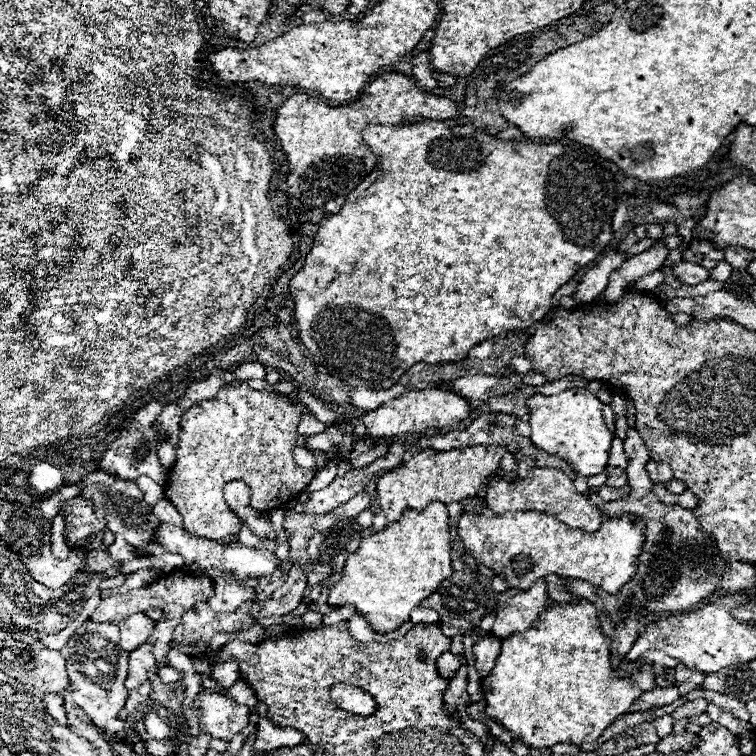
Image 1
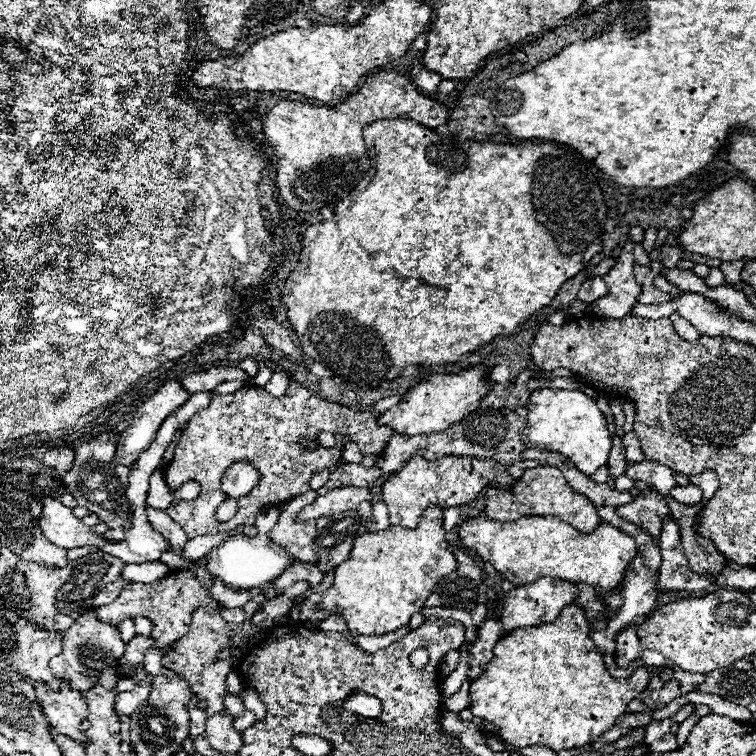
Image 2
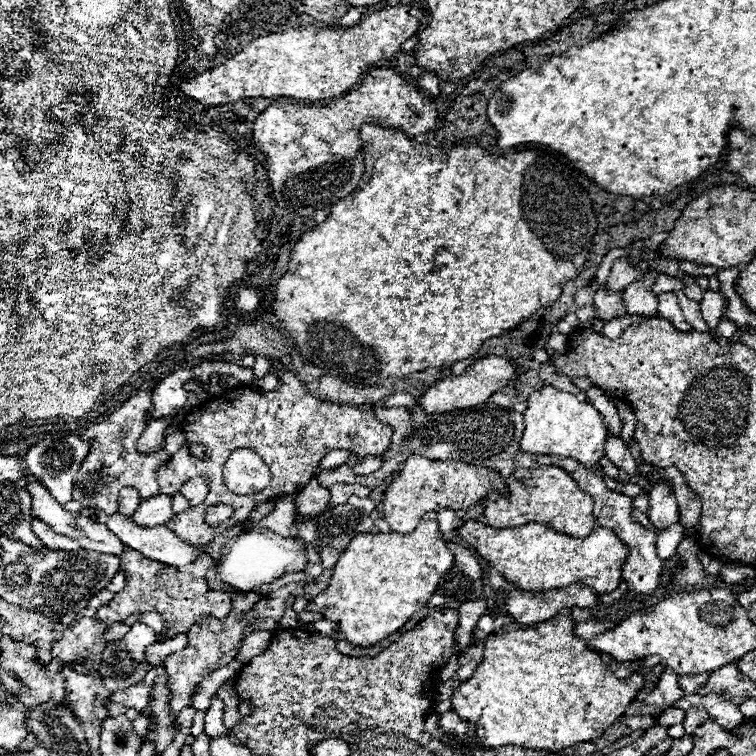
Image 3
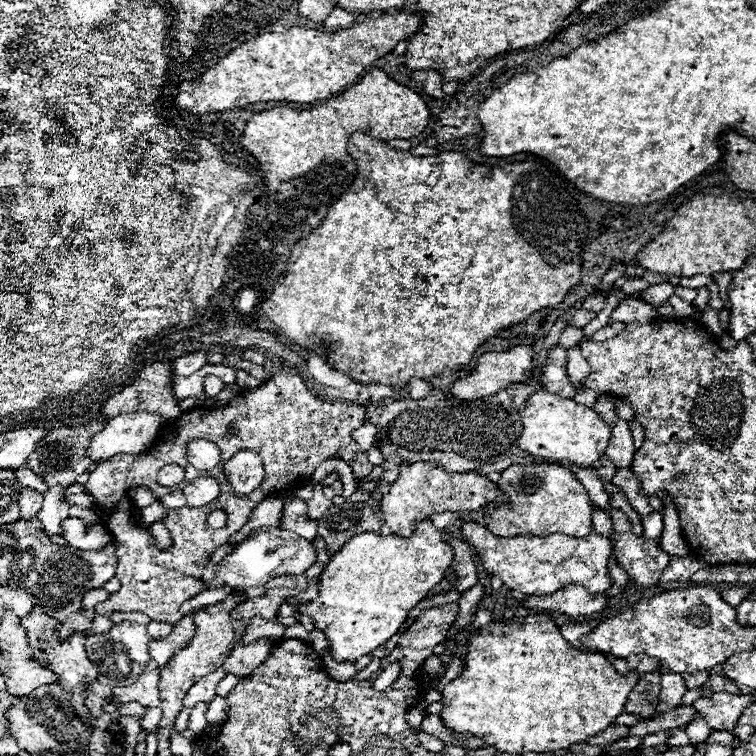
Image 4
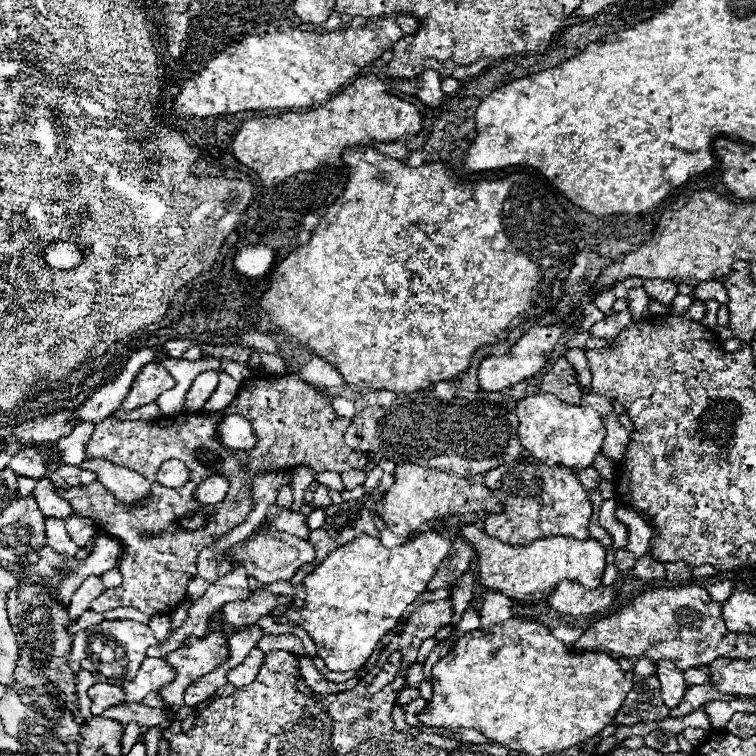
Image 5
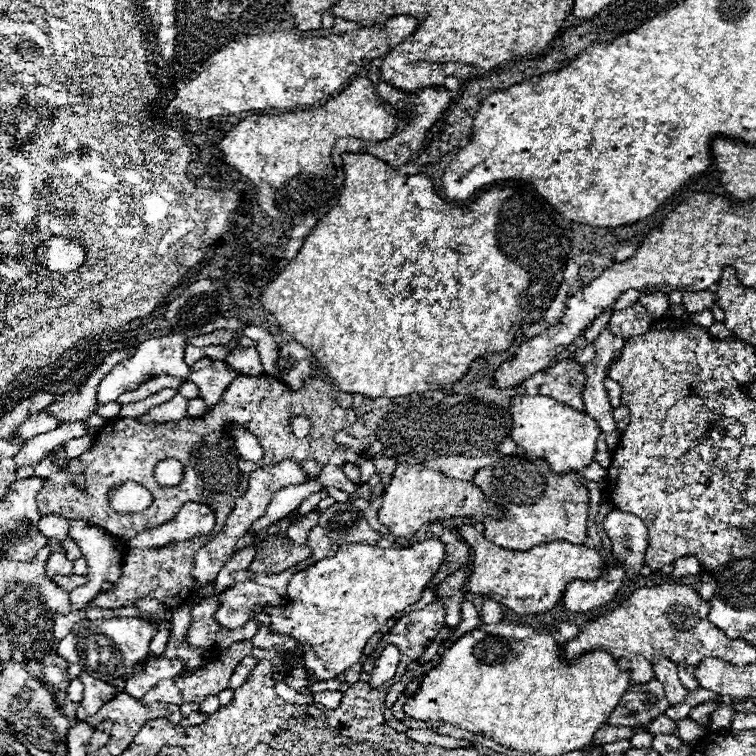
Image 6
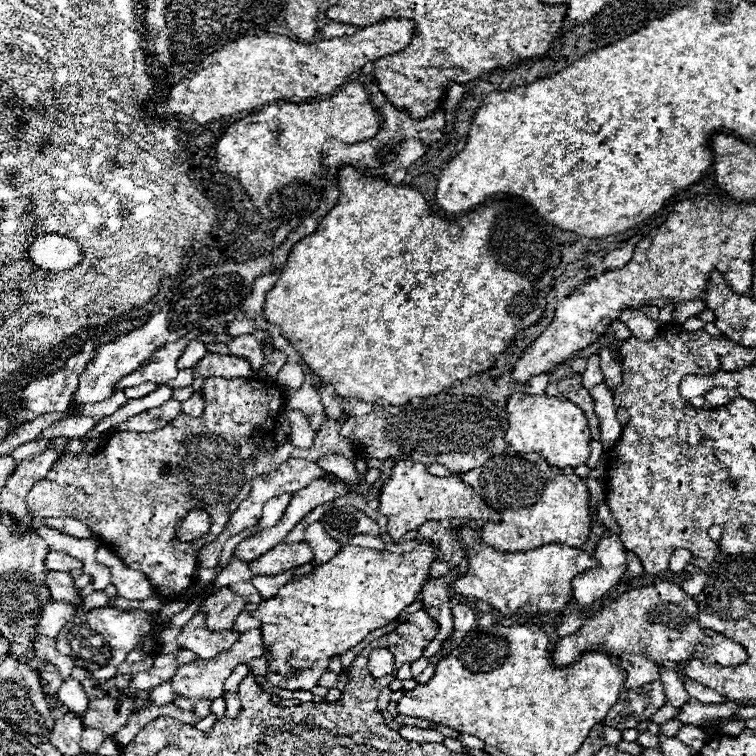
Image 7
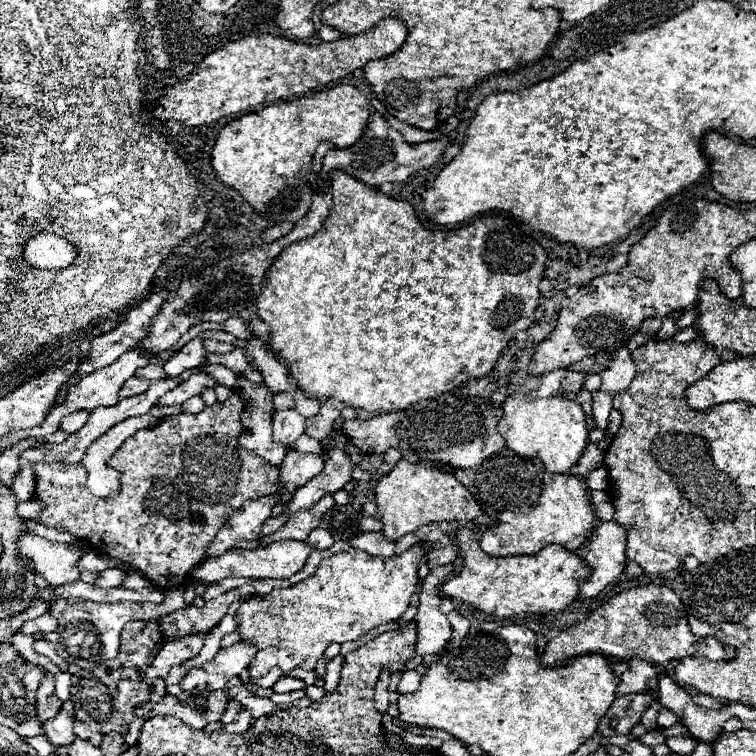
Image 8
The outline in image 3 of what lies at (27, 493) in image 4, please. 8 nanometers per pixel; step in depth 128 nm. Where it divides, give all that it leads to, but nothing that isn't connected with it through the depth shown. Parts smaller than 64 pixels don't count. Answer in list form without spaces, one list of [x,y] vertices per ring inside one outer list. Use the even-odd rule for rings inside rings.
[[[32,518],[32,522],[30,522],[30,526],[32,526],[32,532],[36,534],[36,538],[42,542],[42,544],[46,544],[48,548],[54,548],[54,550],[81,550],[80,544],[76,544],[74,540],[70,540],[70,538],[66,538],[66,536],[60,536],[60,534],[56,534],[48,524],[44,524],[42,520],[38,520],[38,518]]]

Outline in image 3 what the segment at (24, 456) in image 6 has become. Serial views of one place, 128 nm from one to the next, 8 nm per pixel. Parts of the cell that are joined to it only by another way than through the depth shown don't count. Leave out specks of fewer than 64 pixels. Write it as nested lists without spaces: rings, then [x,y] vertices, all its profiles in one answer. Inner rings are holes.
[[[30,482],[26,484],[26,490],[30,492],[32,496],[32,512],[44,520],[54,532],[58,534],[64,534],[68,538],[72,538],[74,542],[78,542],[82,548],[86,550],[94,550],[94,552],[102,552],[102,554],[120,554],[124,550],[124,544],[118,540],[116,534],[112,534],[106,524],[100,524],[100,522],[92,522],[88,516],[80,514],[80,512],[66,512],[56,500],[54,496],[48,492],[48,488],[44,488],[40,482]]]

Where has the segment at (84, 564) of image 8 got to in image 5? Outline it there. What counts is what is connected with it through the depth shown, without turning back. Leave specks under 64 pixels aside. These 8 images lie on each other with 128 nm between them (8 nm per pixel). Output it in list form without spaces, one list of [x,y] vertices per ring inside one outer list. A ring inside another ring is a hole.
[[[70,516],[68,522],[66,522],[66,532],[78,548],[96,532],[94,528],[96,526],[92,524],[92,520],[84,520],[84,518],[78,518],[78,516]]]

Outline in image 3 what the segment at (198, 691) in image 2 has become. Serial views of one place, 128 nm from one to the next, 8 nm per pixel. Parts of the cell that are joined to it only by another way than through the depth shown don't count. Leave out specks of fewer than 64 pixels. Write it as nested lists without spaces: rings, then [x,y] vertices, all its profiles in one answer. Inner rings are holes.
[[[248,592],[248,594],[232,594],[232,610],[226,618],[214,618],[214,616],[204,616],[196,624],[190,626],[188,630],[188,646],[164,662],[166,676],[168,676],[168,688],[170,688],[170,718],[174,720],[182,708],[190,706],[192,702],[192,690],[196,684],[208,676],[210,672],[218,670],[220,666],[228,664],[234,660],[238,648],[242,646],[242,640],[248,636],[248,622],[244,620],[244,614],[258,602],[260,594]],[[214,696],[212,706],[208,708],[208,714],[206,714],[206,724],[204,724],[204,734],[210,738],[218,738],[228,732],[228,728],[222,722],[222,706],[224,706],[222,700]]]

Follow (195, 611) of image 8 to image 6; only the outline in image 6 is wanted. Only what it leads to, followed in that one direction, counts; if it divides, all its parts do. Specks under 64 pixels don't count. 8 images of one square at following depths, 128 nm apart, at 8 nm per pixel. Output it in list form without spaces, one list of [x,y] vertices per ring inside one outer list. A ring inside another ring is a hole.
[[[252,580],[236,582],[224,594],[220,594],[220,608],[216,610],[216,622],[228,630],[244,626],[252,620],[252,608],[282,604],[282,596],[274,590],[260,586]]]

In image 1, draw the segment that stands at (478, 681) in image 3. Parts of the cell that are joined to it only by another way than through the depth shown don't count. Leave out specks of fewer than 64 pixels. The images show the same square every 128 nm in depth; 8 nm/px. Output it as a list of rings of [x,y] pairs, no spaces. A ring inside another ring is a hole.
[[[578,600],[578,602],[572,602],[572,604],[554,604],[550,608],[546,608],[546,612],[540,614],[540,620],[536,620],[536,624],[524,632],[524,634],[516,634],[516,636],[510,636],[508,640],[502,640],[502,646],[500,646],[500,656],[496,658],[496,664],[494,668],[490,670],[488,676],[482,678],[482,694],[484,694],[484,702],[486,702],[486,710],[484,714],[492,720],[496,720],[498,724],[502,724],[508,732],[514,734],[514,738],[520,738],[520,742],[528,748],[552,748],[556,744],[584,744],[584,742],[596,742],[602,732],[620,716],[620,714],[626,714],[628,708],[634,704],[636,698],[640,698],[642,692],[646,692],[648,688],[656,686],[654,684],[654,670],[650,664],[642,666],[636,675],[629,678],[618,678],[610,666],[610,650],[608,650],[608,642],[600,630],[600,622],[598,622],[598,614],[596,614],[596,608],[592,606],[592,602],[588,600]]]

